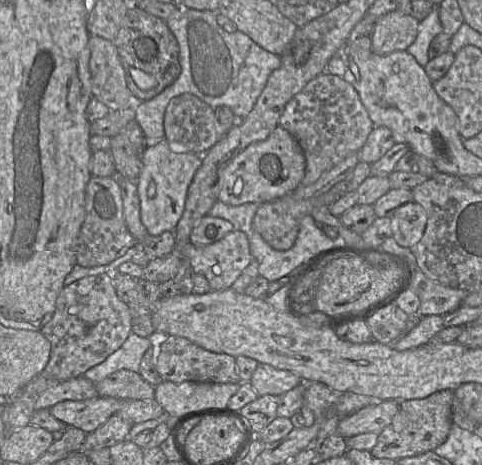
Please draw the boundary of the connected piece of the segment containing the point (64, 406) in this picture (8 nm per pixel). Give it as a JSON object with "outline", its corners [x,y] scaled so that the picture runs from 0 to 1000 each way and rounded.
{"outline":[[[207,852],[166,862],[137,860],[104,875],[102,884],[137,916],[164,920],[183,933],[247,886],[255,862],[270,860]]]}

